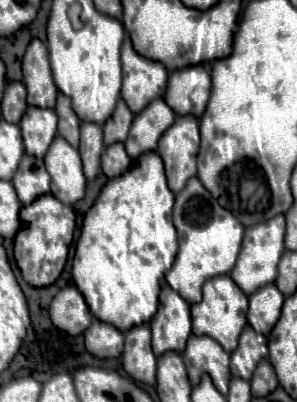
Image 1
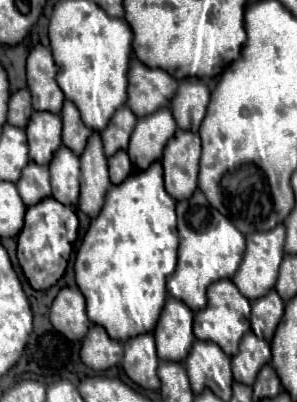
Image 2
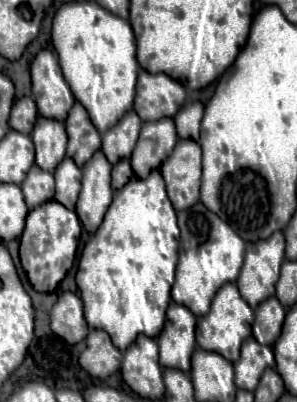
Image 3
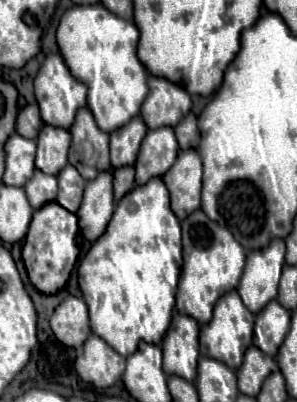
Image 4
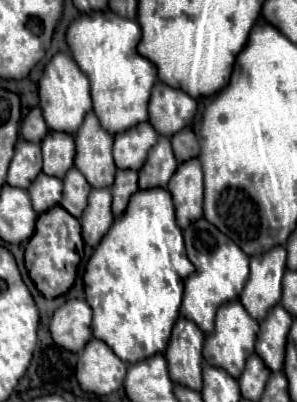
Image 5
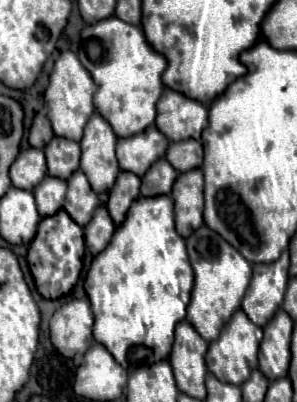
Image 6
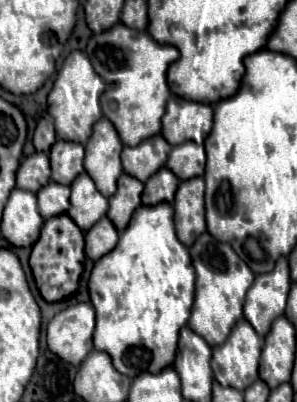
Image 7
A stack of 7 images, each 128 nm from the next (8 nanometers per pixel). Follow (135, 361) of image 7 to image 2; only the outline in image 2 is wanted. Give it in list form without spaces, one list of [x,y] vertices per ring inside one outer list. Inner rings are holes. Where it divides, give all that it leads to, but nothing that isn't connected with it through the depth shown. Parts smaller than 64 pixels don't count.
[[[160,162],[144,172],[134,172],[124,184],[112,186],[104,208],[96,220],[92,220],[78,252],[76,252],[76,284],[86,298],[86,312],[94,324],[100,324],[108,336],[126,342],[132,336],[152,332],[156,320],[166,302],[166,280],[176,268],[178,230],[176,230],[176,200],[164,190],[164,174]]]

